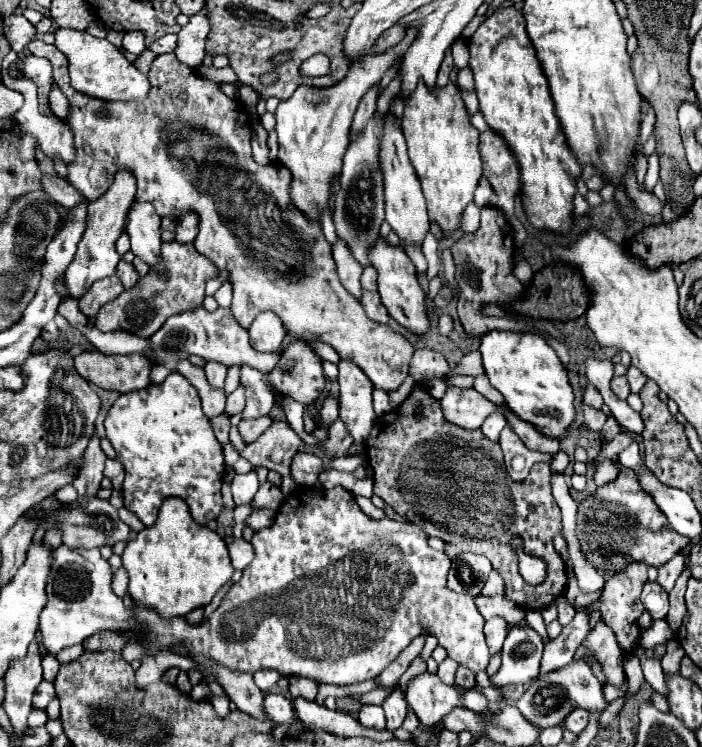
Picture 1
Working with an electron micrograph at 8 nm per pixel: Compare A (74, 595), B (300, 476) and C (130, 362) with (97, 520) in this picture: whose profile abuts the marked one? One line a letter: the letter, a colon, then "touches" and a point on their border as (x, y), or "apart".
A: touches (80, 547)
B: apart
C: apart

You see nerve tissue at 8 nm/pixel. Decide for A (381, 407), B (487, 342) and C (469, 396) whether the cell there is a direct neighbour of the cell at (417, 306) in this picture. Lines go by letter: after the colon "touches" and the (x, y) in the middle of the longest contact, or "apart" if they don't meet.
A: apart
B: apart
C: apart

